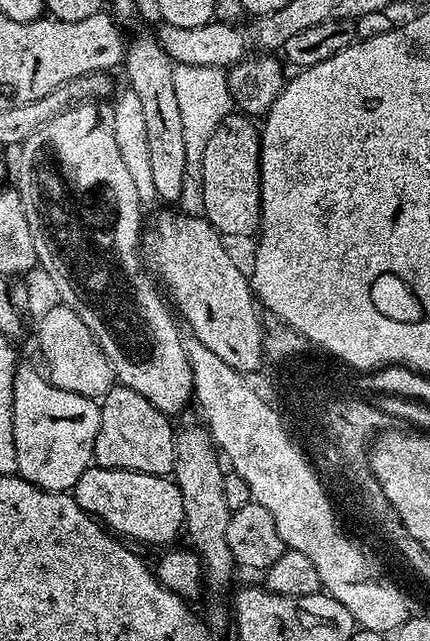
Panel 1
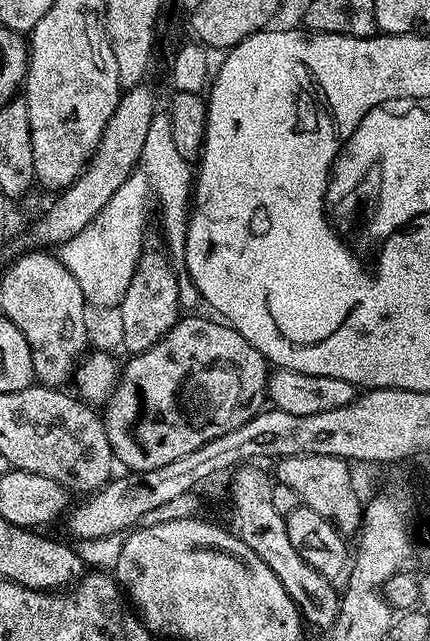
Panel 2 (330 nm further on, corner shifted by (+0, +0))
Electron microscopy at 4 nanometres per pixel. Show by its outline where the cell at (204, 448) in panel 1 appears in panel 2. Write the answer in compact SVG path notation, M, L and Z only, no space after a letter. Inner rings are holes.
M145 247L126 288L124 300L118 305L123 321L123 347L129 353L144 352L154 346L161 338L167 336L176 321L181 319L178 274L168 265L167 259L169 260L169 257L163 247Z

